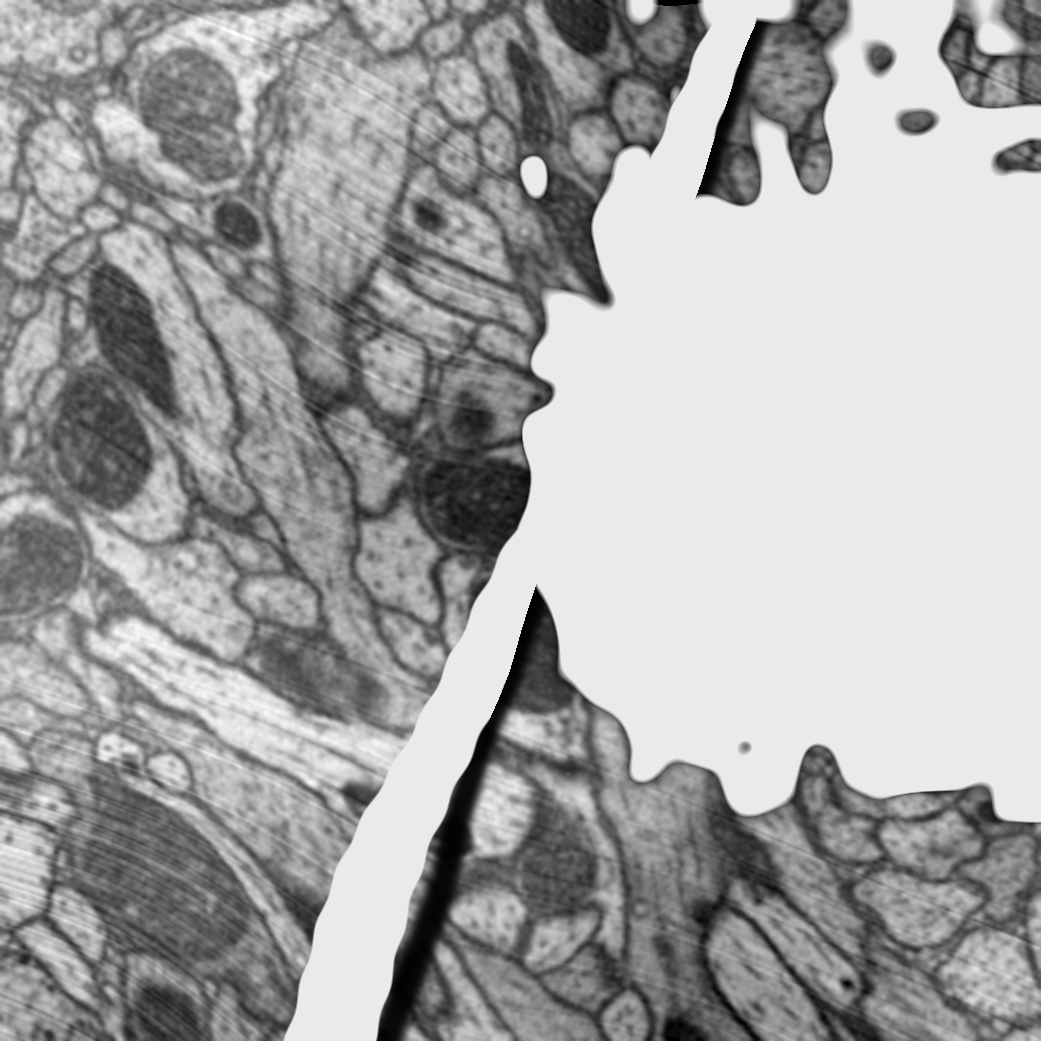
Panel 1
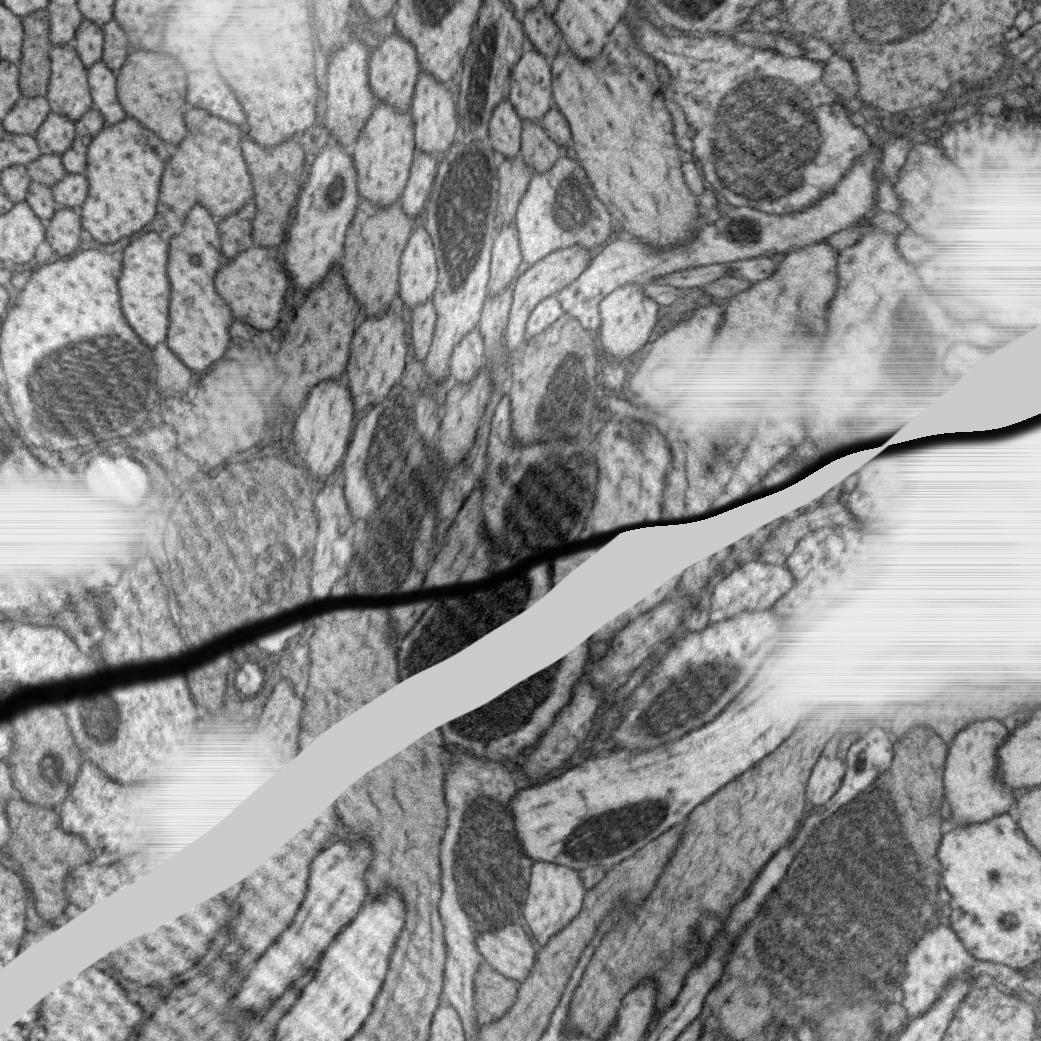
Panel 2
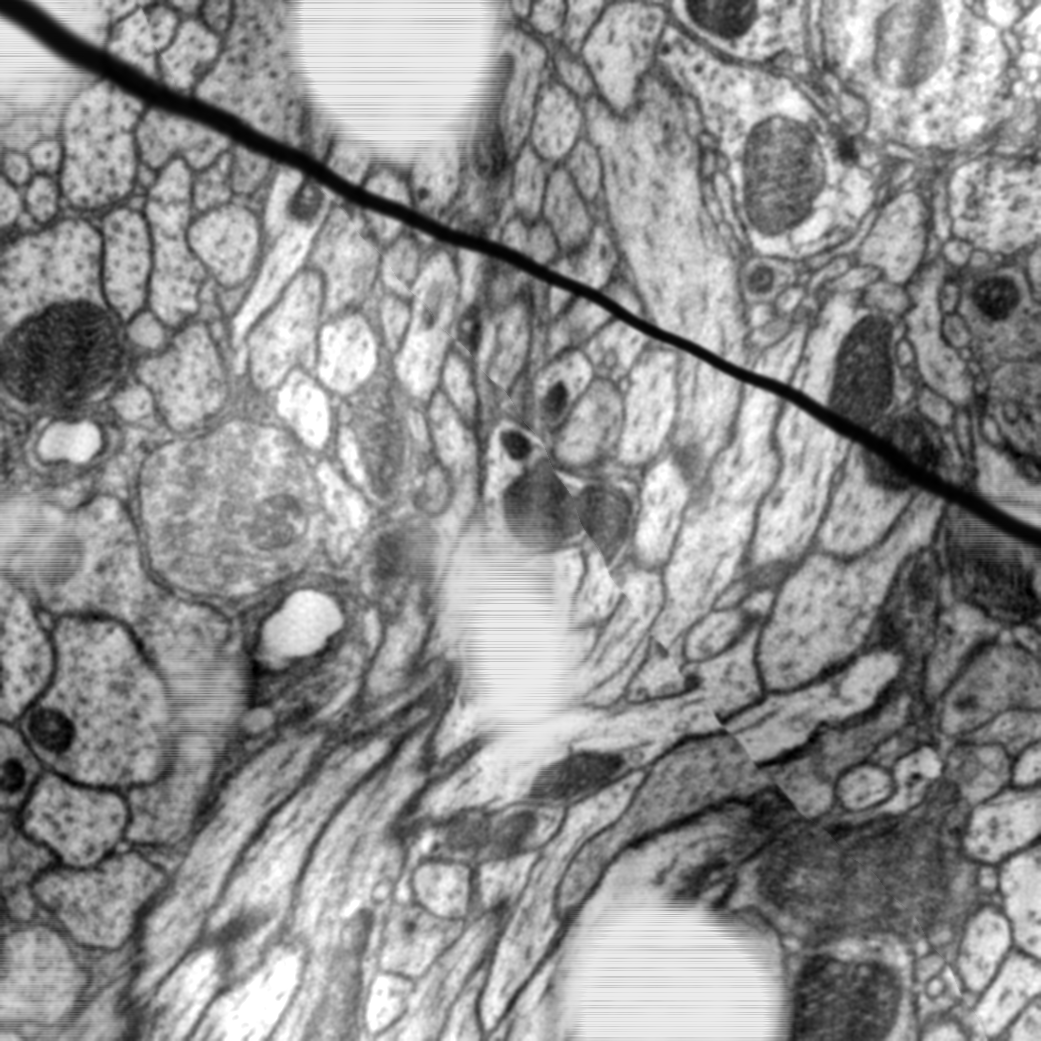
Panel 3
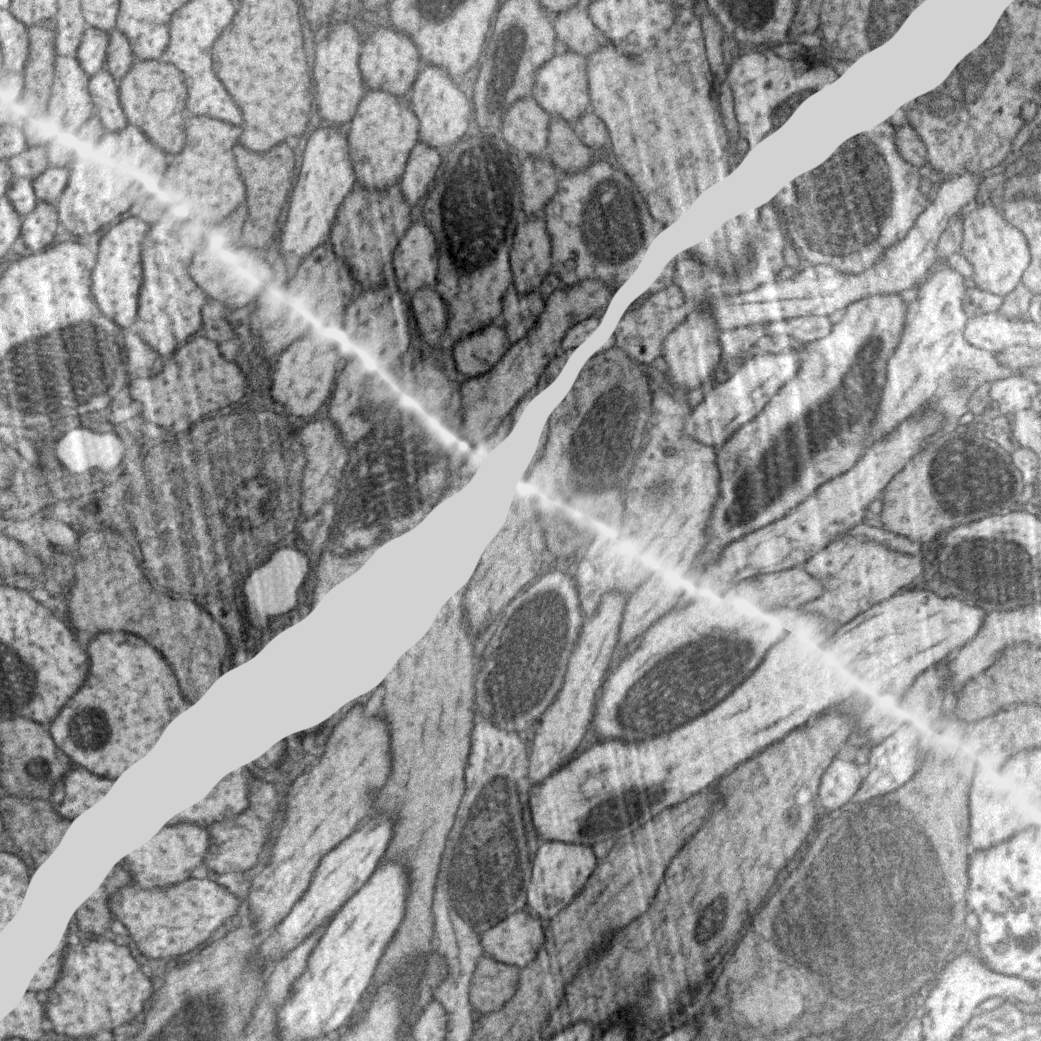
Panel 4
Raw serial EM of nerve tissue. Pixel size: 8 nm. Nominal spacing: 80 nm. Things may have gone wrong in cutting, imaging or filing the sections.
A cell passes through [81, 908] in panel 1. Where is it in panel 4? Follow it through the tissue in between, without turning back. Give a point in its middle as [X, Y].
[965, 982]

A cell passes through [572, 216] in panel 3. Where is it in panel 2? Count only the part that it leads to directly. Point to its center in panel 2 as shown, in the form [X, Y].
[537, 151]

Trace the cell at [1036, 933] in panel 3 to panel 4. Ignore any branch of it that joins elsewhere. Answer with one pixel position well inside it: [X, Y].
[1032, 924]

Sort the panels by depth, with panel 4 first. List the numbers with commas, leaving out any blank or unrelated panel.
4, 2, 1, 3

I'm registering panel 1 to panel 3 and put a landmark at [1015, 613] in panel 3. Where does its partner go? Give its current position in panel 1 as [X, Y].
[7, 610]

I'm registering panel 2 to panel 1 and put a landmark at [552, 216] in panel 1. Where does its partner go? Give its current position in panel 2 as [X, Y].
[478, 207]

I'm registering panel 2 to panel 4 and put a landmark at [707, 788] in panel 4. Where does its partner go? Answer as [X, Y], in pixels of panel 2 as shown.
[704, 804]

